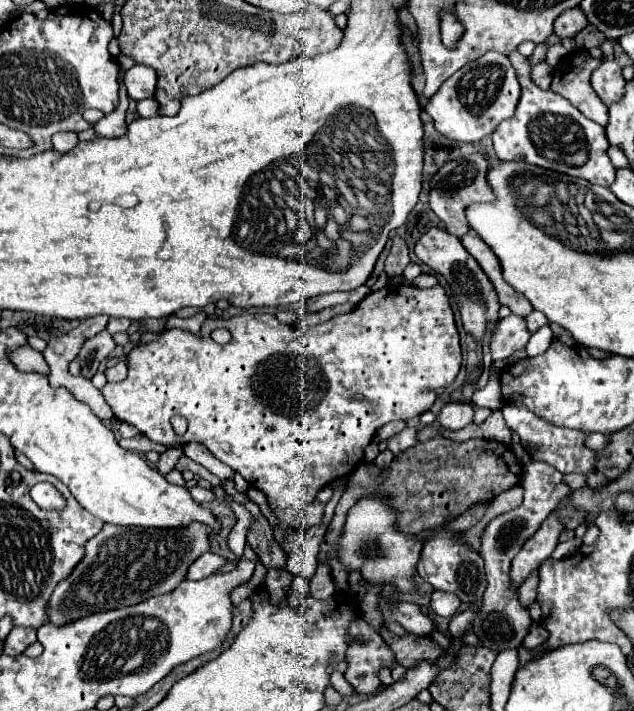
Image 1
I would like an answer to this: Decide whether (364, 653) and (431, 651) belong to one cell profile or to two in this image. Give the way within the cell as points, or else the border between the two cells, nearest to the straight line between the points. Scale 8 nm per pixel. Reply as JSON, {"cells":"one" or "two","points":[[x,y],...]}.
{"cells":"two","points":[[380,633],[381,638],[383,638],[383,640],[387,643],[387,646],[394,652],[396,660]]}

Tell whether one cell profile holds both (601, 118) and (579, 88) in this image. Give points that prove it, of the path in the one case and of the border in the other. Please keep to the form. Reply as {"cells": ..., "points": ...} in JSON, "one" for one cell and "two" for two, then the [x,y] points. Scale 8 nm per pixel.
{"cells":"one","points":[[592,103]]}

